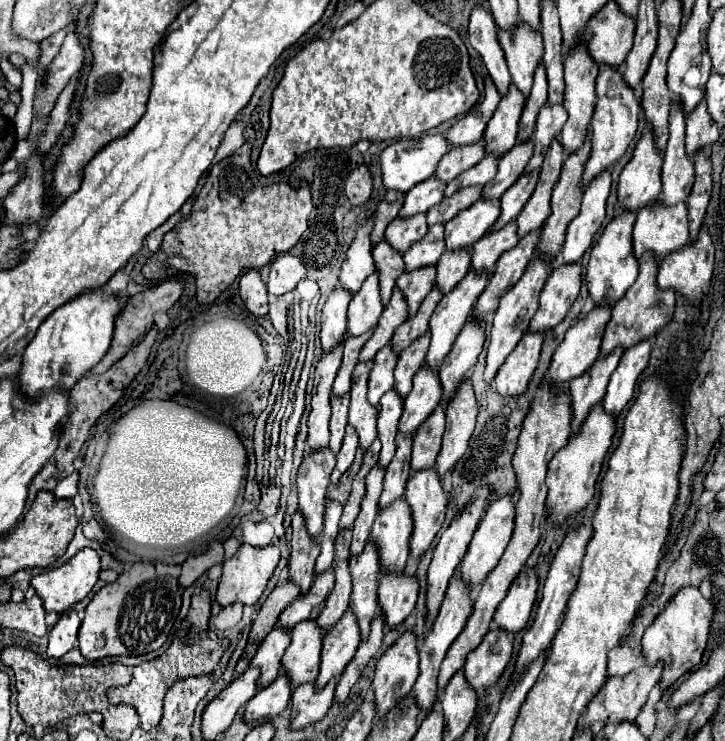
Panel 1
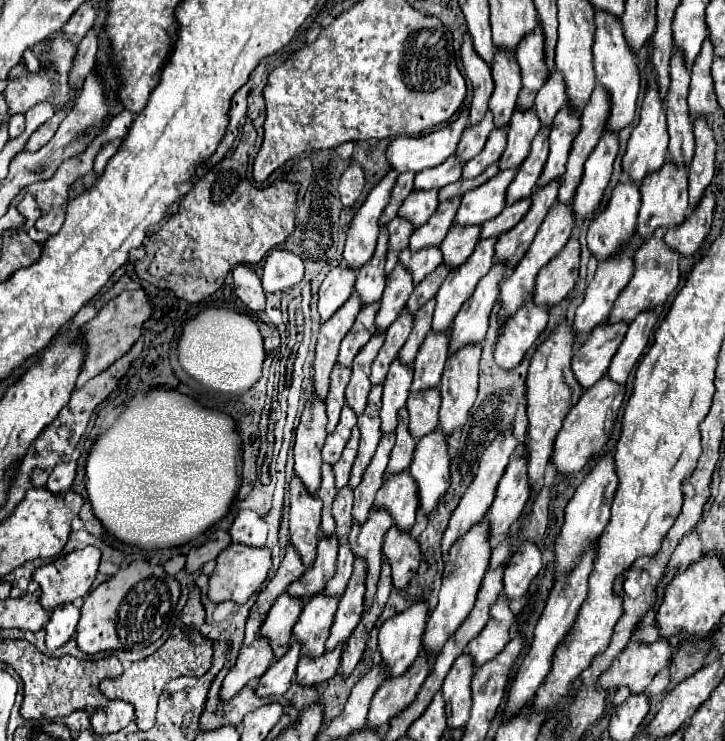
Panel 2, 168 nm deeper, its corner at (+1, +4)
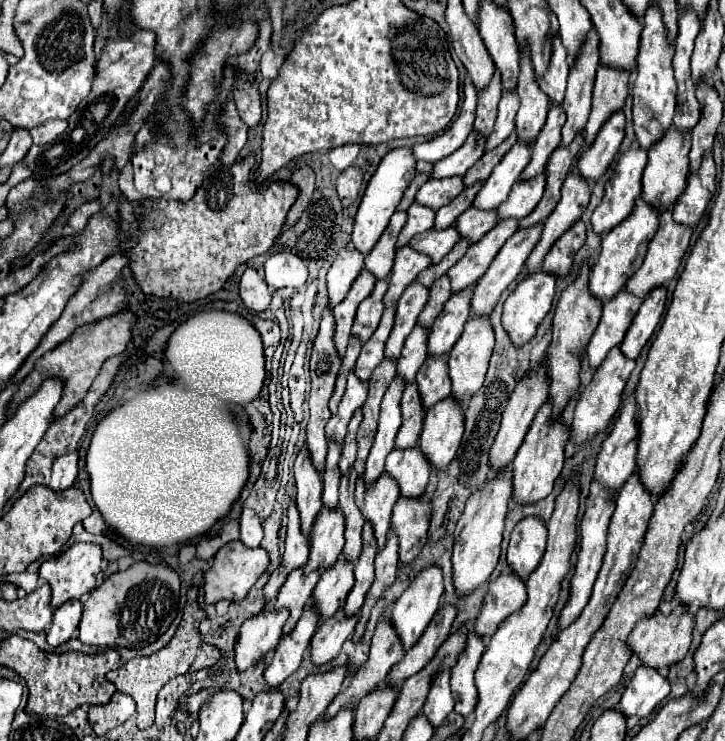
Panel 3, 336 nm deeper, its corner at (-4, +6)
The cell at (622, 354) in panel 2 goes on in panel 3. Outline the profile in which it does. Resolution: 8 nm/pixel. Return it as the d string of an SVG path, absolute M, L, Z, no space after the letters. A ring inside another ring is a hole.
M659 286L659 290L651 290L651 296L647 296L639 308L639 312L635 314L623 344L621 344L621 352L627 354L627 358L637 358L641 348L647 344L647 340L651 338L651 334L655 332L657 324L661 322L663 310L665 310L665 302L667 302L667 290L665 286Z

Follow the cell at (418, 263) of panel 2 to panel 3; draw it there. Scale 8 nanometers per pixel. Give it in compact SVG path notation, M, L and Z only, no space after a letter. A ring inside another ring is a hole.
M449 226L447 230L425 230L421 234L417 234L409 246L423 252L423 254L429 254L433 258L433 262L439 262L457 242L459 242L459 230L455 230L455 226Z

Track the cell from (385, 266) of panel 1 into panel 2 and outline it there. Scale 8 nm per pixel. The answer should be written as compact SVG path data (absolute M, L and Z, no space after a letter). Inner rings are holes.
M394 218L388 226L388 260L386 260L386 276L390 276L390 268L394 268L394 264L398 264L398 254L408 246L408 238L414 230L414 226L410 226L408 222L404 222L404 218Z

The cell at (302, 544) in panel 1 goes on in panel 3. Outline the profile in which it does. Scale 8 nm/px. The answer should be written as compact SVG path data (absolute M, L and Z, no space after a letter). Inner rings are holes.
M307 448L295 458L295 486L297 486L297 508L301 514L301 530L305 536L311 534L311 526L323 508L321 504L321 474L311 464L311 456Z

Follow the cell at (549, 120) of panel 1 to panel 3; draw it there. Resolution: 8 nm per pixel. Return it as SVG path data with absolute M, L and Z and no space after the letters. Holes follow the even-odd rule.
M559 36L551 38L551 60L547 72L539 78L539 88L547 92L551 102L563 102L565 96L565 86L567 86L567 76L569 76L569 58L567 50L561 44Z

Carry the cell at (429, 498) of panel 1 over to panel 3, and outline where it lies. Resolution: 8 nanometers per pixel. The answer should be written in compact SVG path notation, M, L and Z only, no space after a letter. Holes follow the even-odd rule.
M445 398L429 408L425 414L419 448L433 468L445 468L451 462L461 444L463 424L465 416L455 398Z

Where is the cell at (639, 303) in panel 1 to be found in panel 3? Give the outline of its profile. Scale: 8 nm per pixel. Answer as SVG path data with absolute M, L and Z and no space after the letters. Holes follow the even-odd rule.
M663 212L663 214L659 216L659 230L657 230L655 238L651 238L651 244L647 246L647 254L645 254L645 258L643 258L643 264L641 264L641 268L627 280L627 286L625 286L625 288L627 288L631 294L635 294L635 296L645 298L653 288L663 286L665 282L669 282L669 280L675 276L675 272L677 272L677 268L679 268L679 264L681 264L683 254L685 254L687 248L689 248L691 232L693 232L691 226L679 226L679 224L671 218L671 212Z

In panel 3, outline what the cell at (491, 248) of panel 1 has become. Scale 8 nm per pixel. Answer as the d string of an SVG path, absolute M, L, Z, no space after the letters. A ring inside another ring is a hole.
M545 172L531 180L517 180L509 198L497 208L499 218L525 218L539 204L545 190Z

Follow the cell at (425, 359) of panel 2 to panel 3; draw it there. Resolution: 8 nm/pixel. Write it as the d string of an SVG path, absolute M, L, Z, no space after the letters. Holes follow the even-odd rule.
M471 288L453 292L453 296L447 300L445 308L441 310L439 318L431 326L429 334L429 352L431 354L445 354L453 348L453 344L459 340L463 326L471 314Z

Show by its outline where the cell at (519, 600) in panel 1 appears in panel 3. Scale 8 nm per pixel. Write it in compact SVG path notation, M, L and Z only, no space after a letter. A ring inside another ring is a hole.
M527 516L511 532L507 564L523 580L539 566L547 542L547 526L539 516Z

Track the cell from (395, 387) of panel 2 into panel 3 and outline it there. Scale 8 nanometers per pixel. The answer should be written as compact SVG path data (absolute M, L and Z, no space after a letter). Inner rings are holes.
M417 324L413 328L413 332L407 336L401 358L397 360L397 374L409 384L415 380L415 374L419 370L419 366L423 364L423 360L427 358L427 338L429 338L429 330L423 328L421 324Z

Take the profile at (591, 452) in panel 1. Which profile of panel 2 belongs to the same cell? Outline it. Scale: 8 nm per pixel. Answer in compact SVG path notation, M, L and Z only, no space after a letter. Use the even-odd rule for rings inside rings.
M604 376L602 380L598 380L598 384L594 384L580 396L580 400L574 408L570 408L568 416L564 418L564 426L558 432L558 438L554 442L554 454L552 454L552 460L560 474L566 474L566 476L580 474L586 468L586 464L594 456L600 454L602 446L608 442L608 438L612 434L622 398L624 398L624 386L612 382L608 376Z

